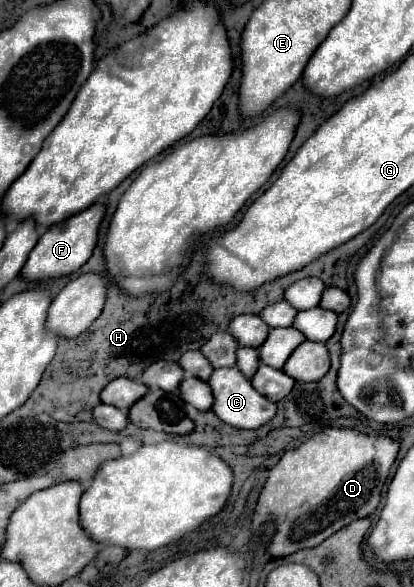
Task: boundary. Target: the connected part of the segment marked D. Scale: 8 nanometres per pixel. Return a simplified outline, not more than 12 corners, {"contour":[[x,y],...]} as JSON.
{"contour":[[325,429],[285,451],[255,507],[273,557],[377,509],[397,439]]}

